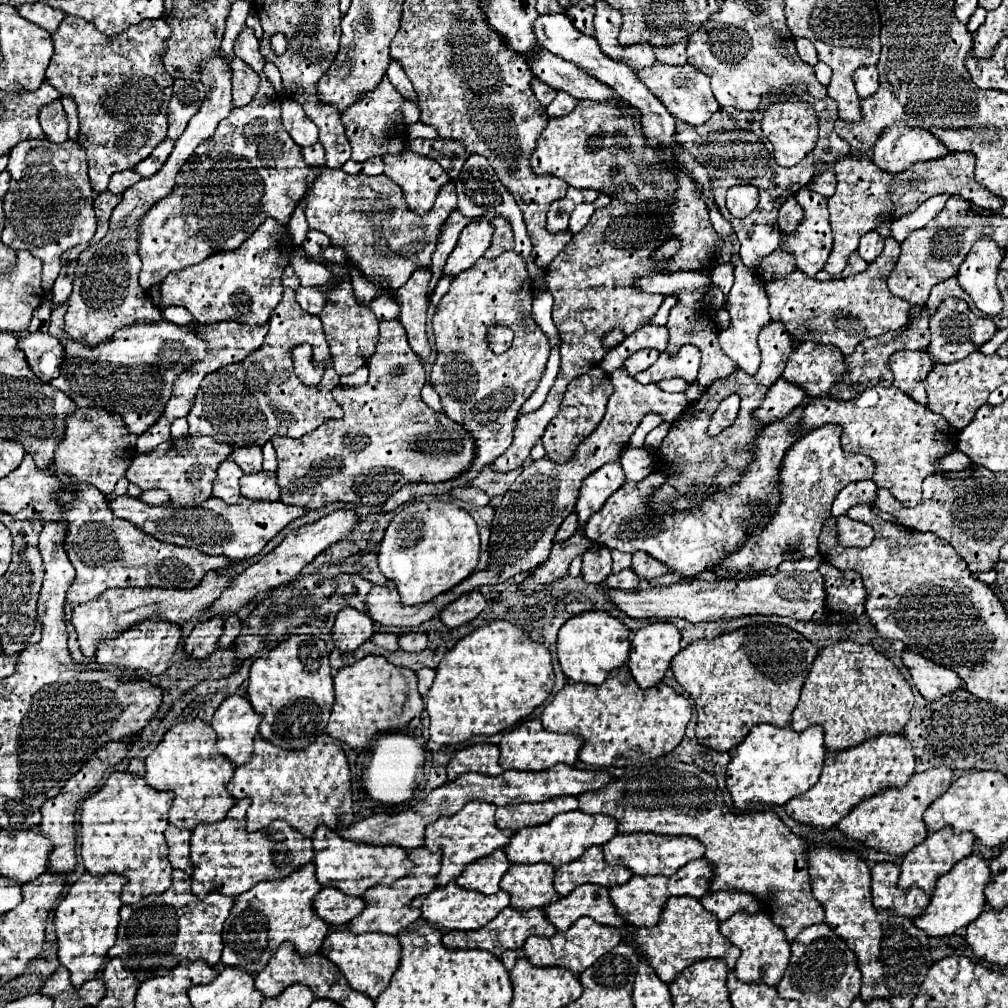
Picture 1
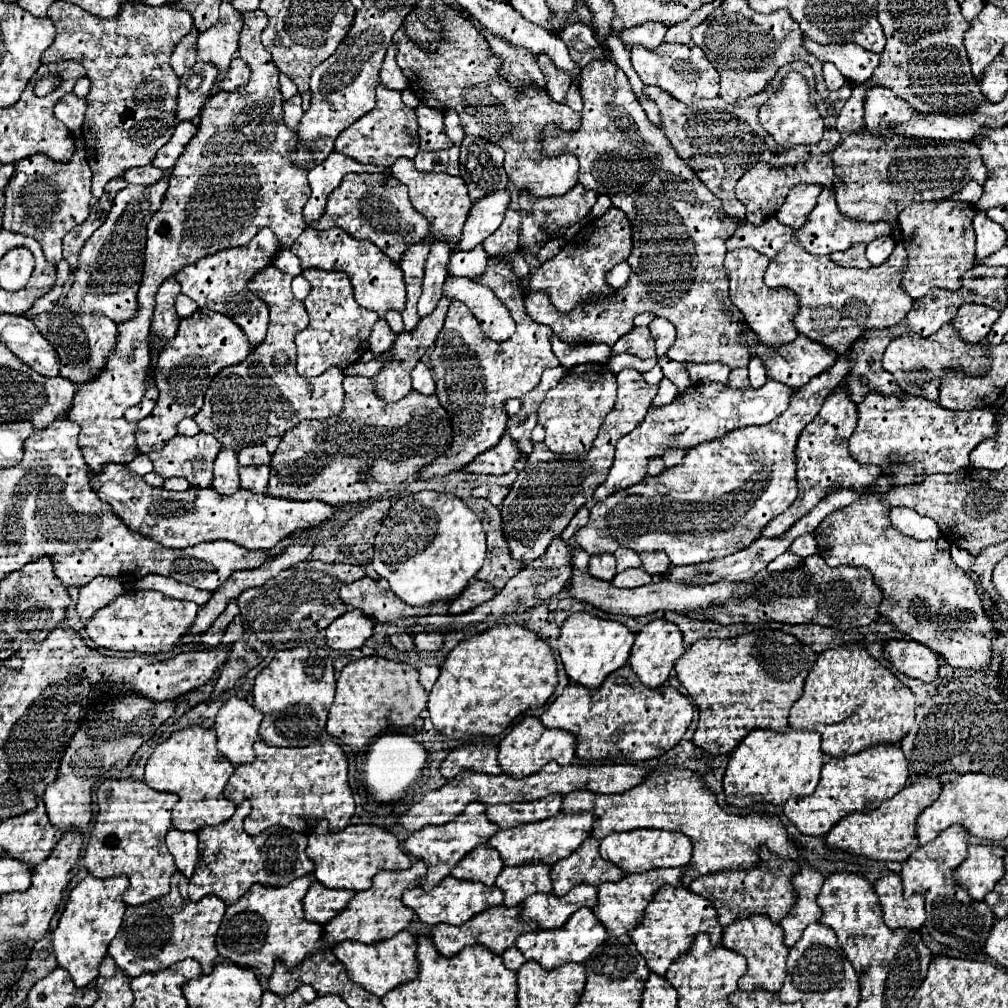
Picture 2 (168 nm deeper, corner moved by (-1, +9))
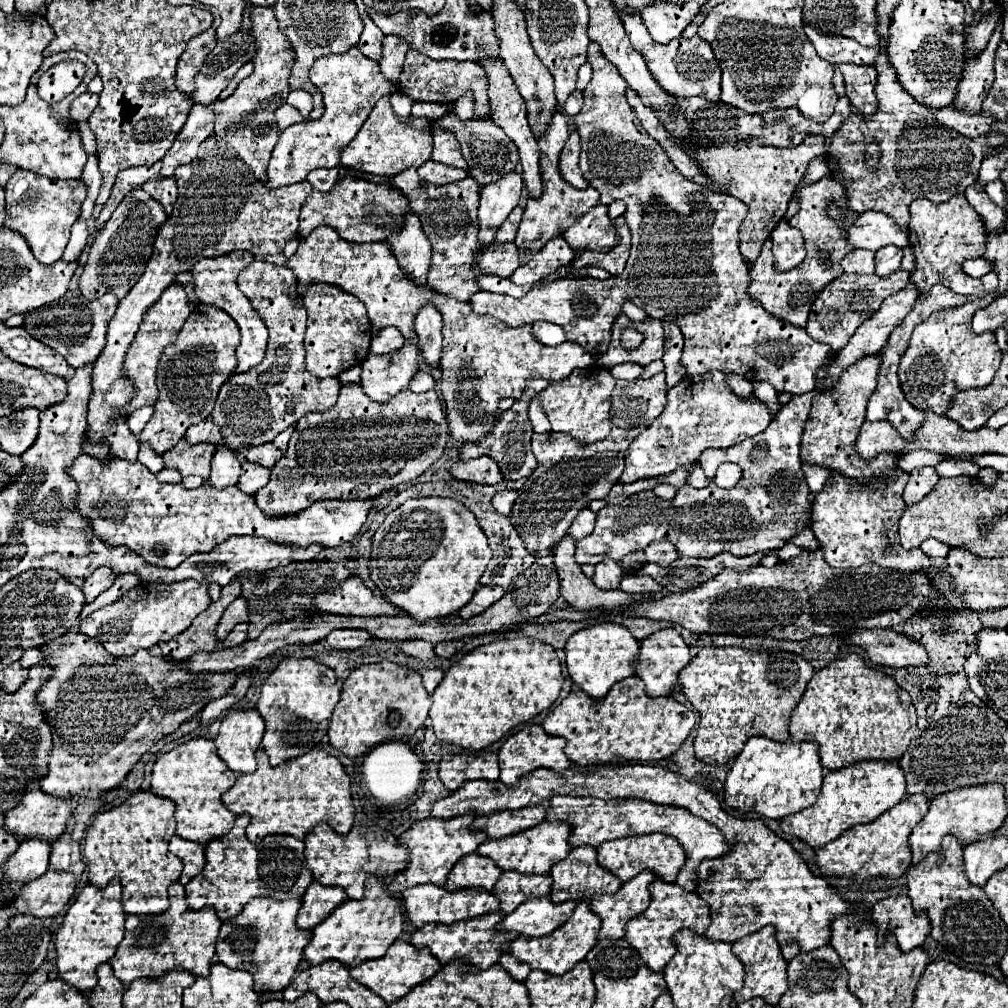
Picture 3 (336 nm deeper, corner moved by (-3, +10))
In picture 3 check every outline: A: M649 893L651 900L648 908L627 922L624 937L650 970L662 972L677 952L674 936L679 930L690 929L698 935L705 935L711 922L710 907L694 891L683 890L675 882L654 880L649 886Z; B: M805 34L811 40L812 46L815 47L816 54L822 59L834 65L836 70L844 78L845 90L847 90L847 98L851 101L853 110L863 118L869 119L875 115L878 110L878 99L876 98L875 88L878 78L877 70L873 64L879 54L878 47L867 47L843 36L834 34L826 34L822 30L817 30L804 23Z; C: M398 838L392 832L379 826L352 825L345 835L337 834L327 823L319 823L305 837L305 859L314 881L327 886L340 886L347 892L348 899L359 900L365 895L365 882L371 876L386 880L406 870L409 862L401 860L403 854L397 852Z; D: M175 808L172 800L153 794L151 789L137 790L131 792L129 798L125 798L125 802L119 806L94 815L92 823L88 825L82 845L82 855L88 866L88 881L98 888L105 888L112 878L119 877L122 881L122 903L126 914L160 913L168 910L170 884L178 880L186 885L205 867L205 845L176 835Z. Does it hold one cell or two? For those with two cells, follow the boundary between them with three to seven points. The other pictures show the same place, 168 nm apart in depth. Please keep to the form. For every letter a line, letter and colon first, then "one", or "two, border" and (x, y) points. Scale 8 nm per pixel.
A: one
B: two, border (835, 66), (843, 62), (872, 66)
C: one
D: two, border (175, 835), (168, 841), (167, 848), (178, 857), (182, 864), (178, 879)

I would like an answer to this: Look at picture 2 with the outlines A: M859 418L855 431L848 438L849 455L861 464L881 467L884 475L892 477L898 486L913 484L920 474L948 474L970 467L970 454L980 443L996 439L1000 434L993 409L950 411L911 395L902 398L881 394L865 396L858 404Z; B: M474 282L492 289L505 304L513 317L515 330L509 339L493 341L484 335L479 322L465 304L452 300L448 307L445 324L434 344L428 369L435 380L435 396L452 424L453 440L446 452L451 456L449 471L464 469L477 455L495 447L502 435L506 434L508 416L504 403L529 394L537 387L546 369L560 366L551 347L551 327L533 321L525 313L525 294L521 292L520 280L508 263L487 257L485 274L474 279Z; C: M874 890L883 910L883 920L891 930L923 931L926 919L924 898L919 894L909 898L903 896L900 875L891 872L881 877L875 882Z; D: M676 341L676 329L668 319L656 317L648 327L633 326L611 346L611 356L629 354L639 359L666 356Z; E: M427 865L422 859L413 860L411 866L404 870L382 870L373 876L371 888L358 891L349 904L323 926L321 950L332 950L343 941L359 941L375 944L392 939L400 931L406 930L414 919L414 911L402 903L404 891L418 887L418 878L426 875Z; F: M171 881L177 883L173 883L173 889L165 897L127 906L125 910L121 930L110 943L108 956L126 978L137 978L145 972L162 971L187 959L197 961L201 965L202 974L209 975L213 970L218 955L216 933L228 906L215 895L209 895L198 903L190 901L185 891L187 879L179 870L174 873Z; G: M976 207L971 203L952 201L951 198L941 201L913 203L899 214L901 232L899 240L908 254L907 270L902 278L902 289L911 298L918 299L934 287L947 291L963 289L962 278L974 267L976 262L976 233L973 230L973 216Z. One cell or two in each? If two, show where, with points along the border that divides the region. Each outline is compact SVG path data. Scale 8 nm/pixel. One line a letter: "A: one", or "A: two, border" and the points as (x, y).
A: one
B: one
C: one
D: two, border (648, 327), (655, 344), (655, 354), (657, 356)
E: one
F: one
G: one

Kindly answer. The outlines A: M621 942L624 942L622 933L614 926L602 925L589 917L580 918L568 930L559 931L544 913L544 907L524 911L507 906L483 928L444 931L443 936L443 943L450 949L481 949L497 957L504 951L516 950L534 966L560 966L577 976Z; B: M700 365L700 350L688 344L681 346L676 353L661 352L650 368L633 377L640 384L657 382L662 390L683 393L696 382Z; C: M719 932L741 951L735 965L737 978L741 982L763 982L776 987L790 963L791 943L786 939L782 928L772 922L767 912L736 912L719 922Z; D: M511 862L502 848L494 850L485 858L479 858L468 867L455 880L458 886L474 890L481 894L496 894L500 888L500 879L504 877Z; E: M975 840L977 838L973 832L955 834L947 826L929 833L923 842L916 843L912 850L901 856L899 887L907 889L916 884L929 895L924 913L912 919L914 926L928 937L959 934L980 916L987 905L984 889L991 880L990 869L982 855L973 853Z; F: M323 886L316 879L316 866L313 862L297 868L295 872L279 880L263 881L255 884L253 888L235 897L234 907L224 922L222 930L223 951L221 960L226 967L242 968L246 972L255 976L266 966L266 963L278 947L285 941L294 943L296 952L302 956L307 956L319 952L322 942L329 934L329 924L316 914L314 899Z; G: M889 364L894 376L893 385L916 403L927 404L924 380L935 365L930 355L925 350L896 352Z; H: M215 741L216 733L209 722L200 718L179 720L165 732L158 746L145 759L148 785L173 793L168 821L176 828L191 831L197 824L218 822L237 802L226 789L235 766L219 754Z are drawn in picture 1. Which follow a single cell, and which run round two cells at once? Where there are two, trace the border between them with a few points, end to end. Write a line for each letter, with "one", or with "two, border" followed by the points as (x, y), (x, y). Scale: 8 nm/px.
A: two, border (558, 930), (554, 935), (548, 937), (532, 935), (523, 944), (522, 951)
B: two, border (691, 382), (679, 377), (672, 377), (662, 379), (659, 383)
C: one
D: one
E: two, border (973, 853), (960, 859), (944, 873), (935, 882), (931, 895)
F: one
G: one
H: one

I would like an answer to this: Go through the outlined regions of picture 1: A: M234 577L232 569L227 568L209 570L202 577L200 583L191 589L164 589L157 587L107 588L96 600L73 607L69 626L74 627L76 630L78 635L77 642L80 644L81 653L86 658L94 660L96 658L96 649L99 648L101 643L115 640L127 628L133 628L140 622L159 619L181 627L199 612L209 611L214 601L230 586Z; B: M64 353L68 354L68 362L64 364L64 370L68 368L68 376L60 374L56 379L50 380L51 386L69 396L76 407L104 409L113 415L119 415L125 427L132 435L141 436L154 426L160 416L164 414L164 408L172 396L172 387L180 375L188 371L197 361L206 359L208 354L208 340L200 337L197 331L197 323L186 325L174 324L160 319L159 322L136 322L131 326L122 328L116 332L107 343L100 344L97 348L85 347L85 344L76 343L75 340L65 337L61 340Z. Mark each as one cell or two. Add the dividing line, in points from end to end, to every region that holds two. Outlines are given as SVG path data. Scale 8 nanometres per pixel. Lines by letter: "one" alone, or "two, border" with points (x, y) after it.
A: one
B: one

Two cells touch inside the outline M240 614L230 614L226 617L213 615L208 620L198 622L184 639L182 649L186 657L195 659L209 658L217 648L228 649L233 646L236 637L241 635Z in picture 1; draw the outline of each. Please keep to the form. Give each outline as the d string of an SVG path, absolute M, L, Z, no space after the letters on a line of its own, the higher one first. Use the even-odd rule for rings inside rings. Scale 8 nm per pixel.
M230 614L223 617L223 633L218 639L218 648L228 649L228 647L233 646L236 637L241 635L241 621L238 620L240 614Z
M213 615L208 620L198 622L184 639L182 649L186 657L206 659L218 648L218 639L223 633L223 617Z

